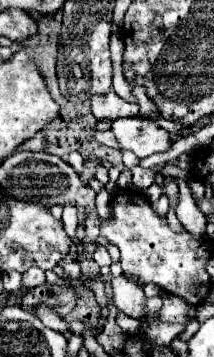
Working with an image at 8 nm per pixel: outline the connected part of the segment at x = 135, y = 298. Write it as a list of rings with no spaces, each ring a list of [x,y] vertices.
[[[117,276],[111,280],[111,288],[113,288],[113,296],[111,296],[111,302],[115,306],[119,306],[121,312],[125,312],[127,316],[133,316],[133,318],[155,318],[157,314],[147,314],[145,308],[143,308],[143,300],[145,300],[145,294],[143,294],[143,288],[133,284],[131,280],[123,278],[123,276]]]

